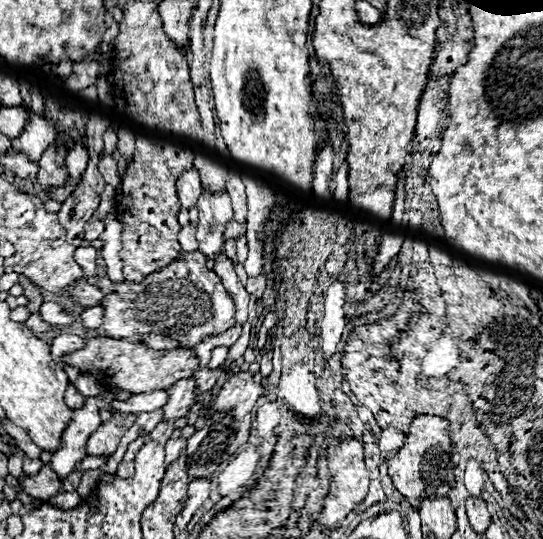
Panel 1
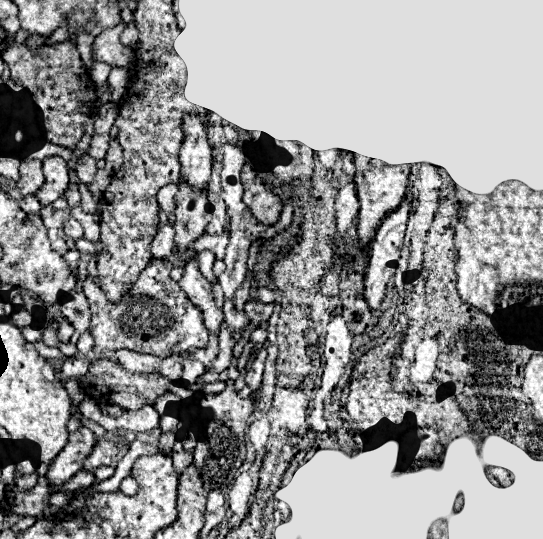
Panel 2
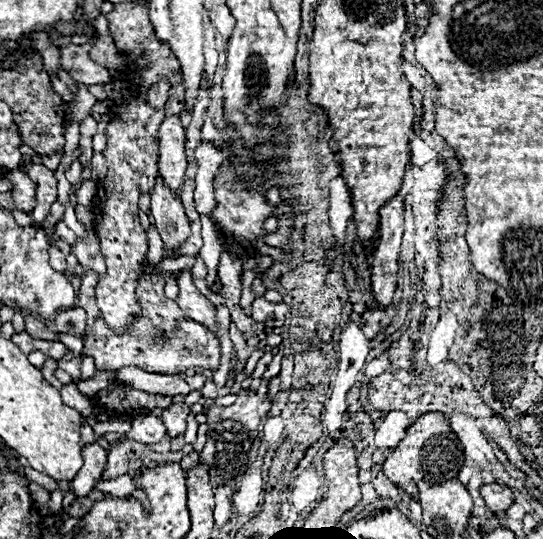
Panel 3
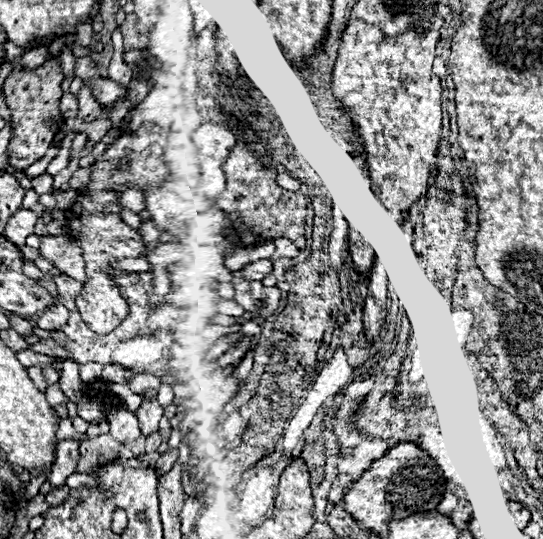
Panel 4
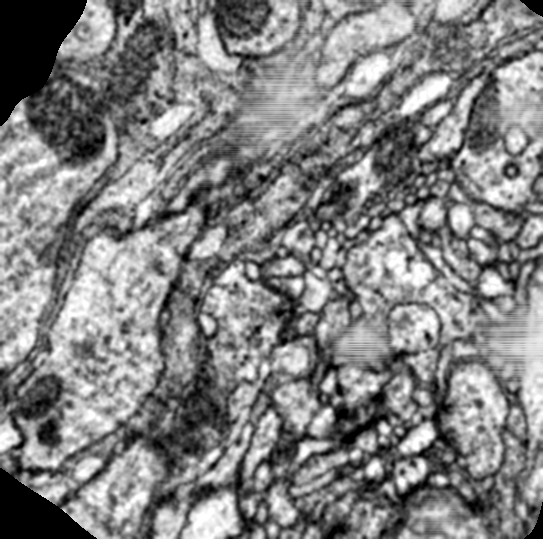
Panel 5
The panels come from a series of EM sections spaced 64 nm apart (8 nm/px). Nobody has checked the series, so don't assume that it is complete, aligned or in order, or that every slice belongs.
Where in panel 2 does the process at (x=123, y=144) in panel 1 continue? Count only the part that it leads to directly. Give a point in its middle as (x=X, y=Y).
(x=115, y=157)

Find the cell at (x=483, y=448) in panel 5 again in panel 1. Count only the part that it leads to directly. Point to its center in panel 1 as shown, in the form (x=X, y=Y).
(x=40, y=254)

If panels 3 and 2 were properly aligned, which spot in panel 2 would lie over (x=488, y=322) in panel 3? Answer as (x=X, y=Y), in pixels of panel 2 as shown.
(x=475, y=342)

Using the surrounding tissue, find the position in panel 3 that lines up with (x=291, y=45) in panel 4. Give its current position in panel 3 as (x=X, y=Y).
(x=267, y=62)

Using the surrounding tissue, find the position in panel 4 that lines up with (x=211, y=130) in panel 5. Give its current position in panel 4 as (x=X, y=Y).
(x=392, y=367)

